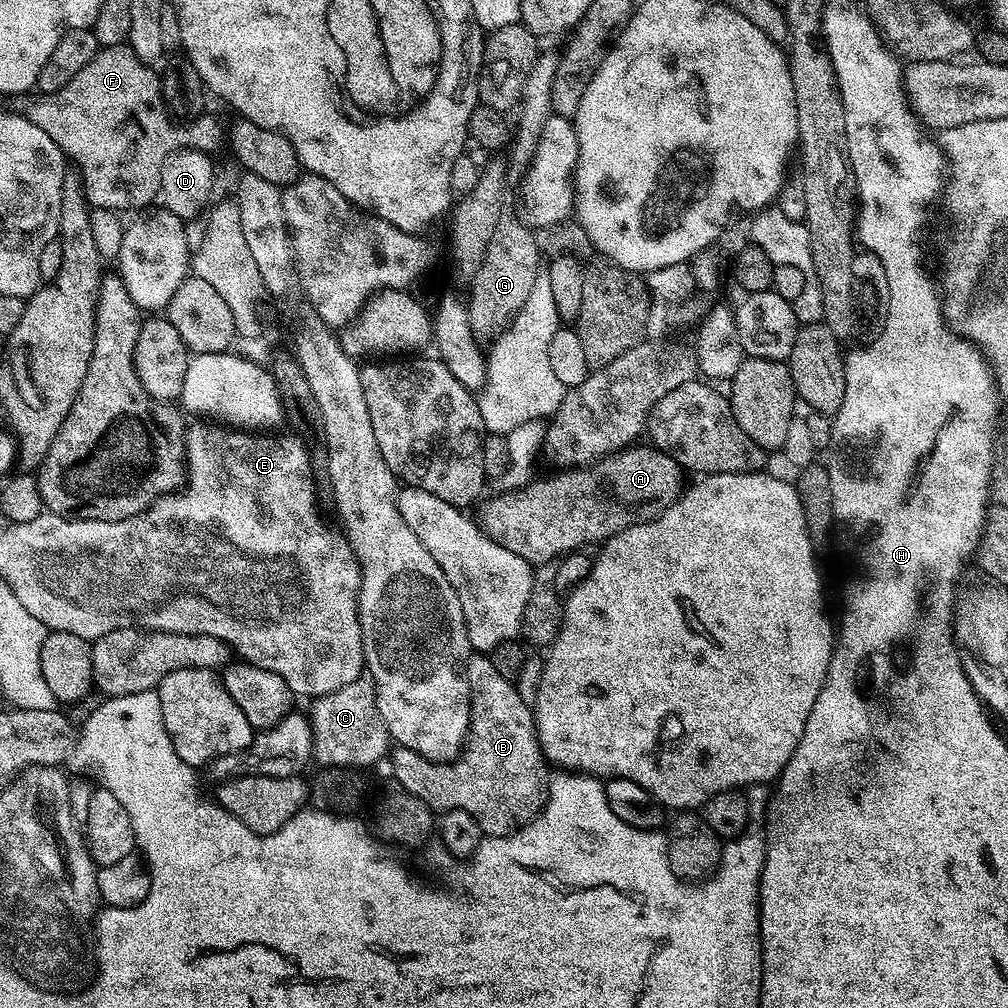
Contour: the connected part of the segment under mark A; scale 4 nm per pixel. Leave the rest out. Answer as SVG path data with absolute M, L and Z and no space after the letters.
M629 446L611 456L597 460L591 466L581 466L575 470L560 470L550 480L527 483L515 492L493 495L493 500L484 508L482 527L490 539L498 542L506 550L518 554L527 564L539 566L552 560L559 560L575 553L583 544L596 544L609 540L614 534L626 530L646 520L654 520L666 511L682 491L680 476L682 469L664 452L655 446L638 448Z

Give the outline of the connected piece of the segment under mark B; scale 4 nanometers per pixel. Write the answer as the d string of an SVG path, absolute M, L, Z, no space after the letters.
M484 654L469 655L466 665L466 679L468 681L468 696L472 701L470 702L470 722L468 723L468 739L460 753L455 760L446 764L435 764L432 760L426 760L414 754L414 750L409 748L402 748L399 746L393 747L390 752L390 761L392 760L392 772L396 775L396 780L403 791L414 794L414 798L418 798L422 802L426 802L426 806L435 810L437 813L448 812L452 810L464 810L470 814L470 817L477 820L481 833L484 836L509 836L512 832L516 832L520 828L525 828L536 816L540 815L541 808L544 807L546 799L546 761L544 753L540 751L540 743L536 741L536 721L534 719L533 709L522 702L518 696L518 690L515 683L502 678L502 674L498 674L498 670L494 670L491 659Z

